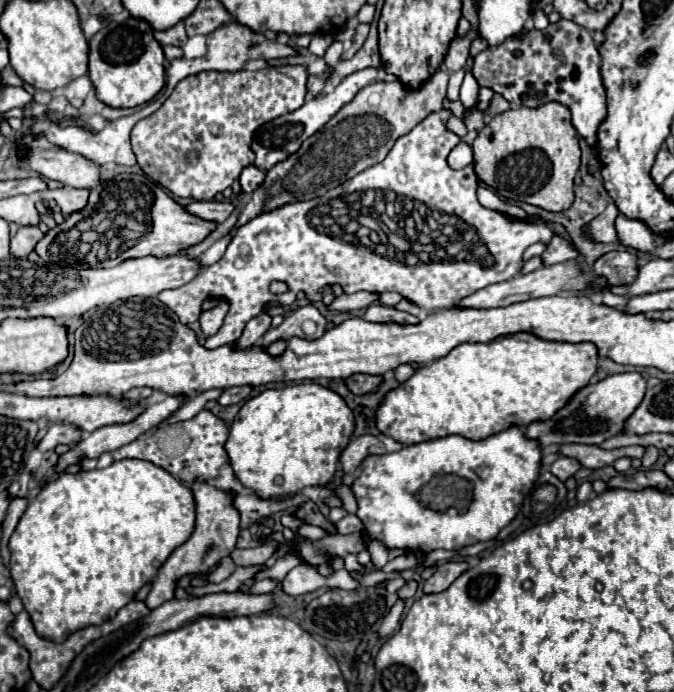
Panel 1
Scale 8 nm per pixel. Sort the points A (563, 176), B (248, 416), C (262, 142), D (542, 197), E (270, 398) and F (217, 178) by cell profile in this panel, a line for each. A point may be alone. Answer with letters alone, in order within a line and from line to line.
A D
B E
C
F

